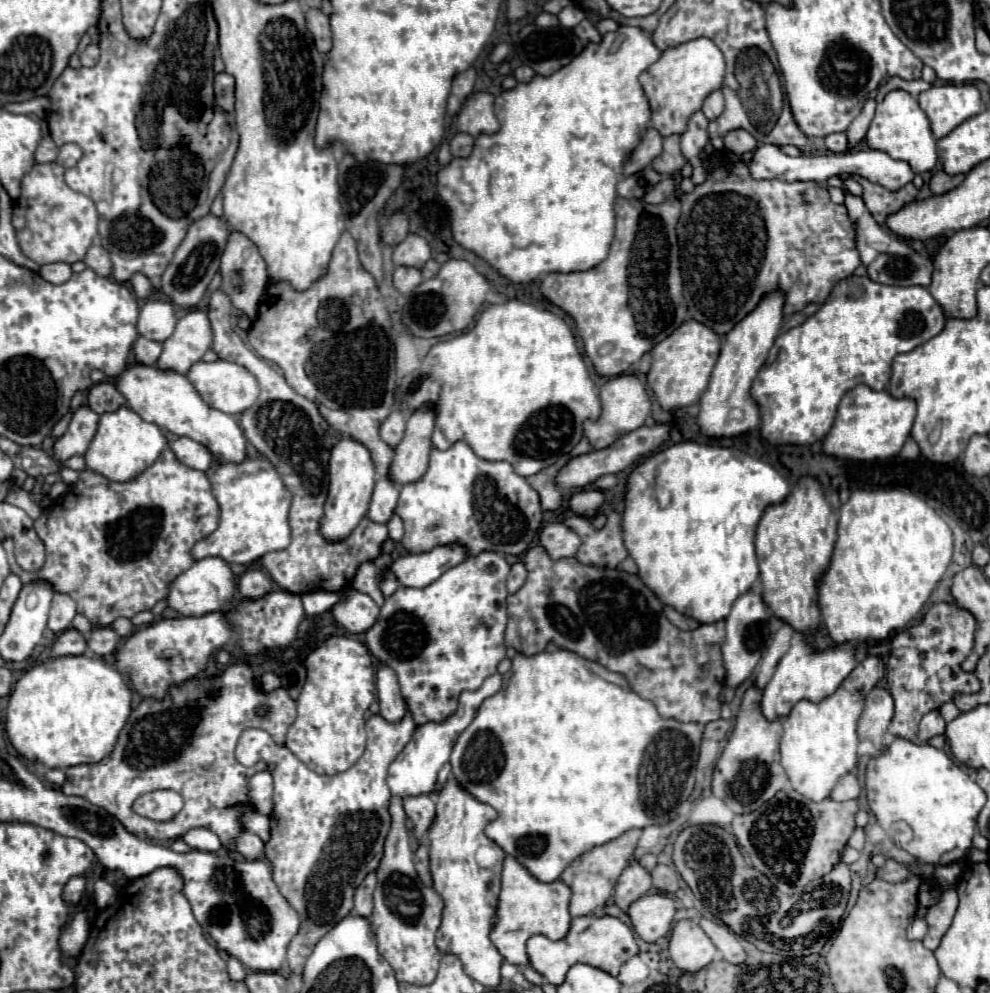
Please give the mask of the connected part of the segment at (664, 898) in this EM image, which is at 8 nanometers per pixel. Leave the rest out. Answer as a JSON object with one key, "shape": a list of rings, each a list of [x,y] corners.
{"shape":[[[649,893],[635,901],[627,913],[637,935],[647,943],[655,943],[671,931],[677,907],[669,895]]]}

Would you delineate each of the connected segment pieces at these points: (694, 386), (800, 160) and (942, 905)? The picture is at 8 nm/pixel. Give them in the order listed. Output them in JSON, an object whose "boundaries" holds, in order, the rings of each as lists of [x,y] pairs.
{"boundaries":[[[[695,319],[685,321],[679,329],[675,329],[675,333],[671,333],[671,337],[655,345],[655,349],[651,351],[653,361],[647,373],[647,387],[655,393],[655,399],[663,411],[689,407],[699,401],[717,363],[719,345],[721,337],[713,333],[709,327],[697,323]]],[[[759,145],[755,151],[753,161],[749,163],[751,175],[755,179],[781,179],[781,181],[815,181],[815,183],[825,183],[829,177],[839,175],[861,175],[877,185],[883,185],[885,189],[901,189],[913,179],[913,171],[905,161],[895,161],[883,151],[845,151],[845,153],[829,153],[829,155],[805,155],[805,157],[789,157],[779,151],[775,145]]],[[[955,889],[945,891],[941,901],[937,905],[933,905],[933,907],[929,907],[929,909],[919,907],[917,915],[925,917],[927,925],[929,925],[929,933],[923,939],[923,945],[927,949],[935,951],[939,947],[939,941],[943,939],[943,933],[947,933],[955,911],[957,911],[957,893],[955,893]]]]}

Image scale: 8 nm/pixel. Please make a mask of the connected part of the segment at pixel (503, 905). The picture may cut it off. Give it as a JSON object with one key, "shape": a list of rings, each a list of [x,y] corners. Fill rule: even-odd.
{"shape":[[[505,857],[503,863],[503,879],[501,879],[501,895],[497,909],[497,923],[491,931],[491,941],[505,961],[513,965],[529,965],[527,957],[527,939],[533,935],[545,935],[553,941],[563,939],[571,929],[571,913],[569,913],[571,889],[563,881],[541,883],[527,873],[523,865],[519,865],[513,857]]]}

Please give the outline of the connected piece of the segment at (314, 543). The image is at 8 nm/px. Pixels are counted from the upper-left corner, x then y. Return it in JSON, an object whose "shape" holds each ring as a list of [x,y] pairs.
{"shape":[[[215,291],[209,303],[209,321],[213,329],[213,345],[211,351],[219,355],[223,361],[231,361],[243,365],[249,373],[255,373],[261,393],[255,405],[241,413],[241,427],[245,431],[247,441],[263,455],[275,469],[279,469],[279,477],[293,493],[291,509],[289,509],[289,525],[291,525],[291,545],[281,551],[273,551],[261,557],[261,565],[271,573],[275,583],[289,593],[309,593],[313,589],[325,591],[339,591],[349,585],[355,573],[364,562],[373,561],[378,557],[377,549],[381,549],[383,541],[387,539],[387,527],[369,521],[367,517],[355,527],[355,531],[339,541],[329,543],[319,533],[319,519],[323,515],[323,503],[327,497],[327,465],[329,465],[329,451],[333,447],[329,439],[329,425],[321,417],[319,407],[315,401],[295,393],[279,367],[269,365],[261,359],[247,343],[235,333],[231,325],[231,303],[227,295]]]}

